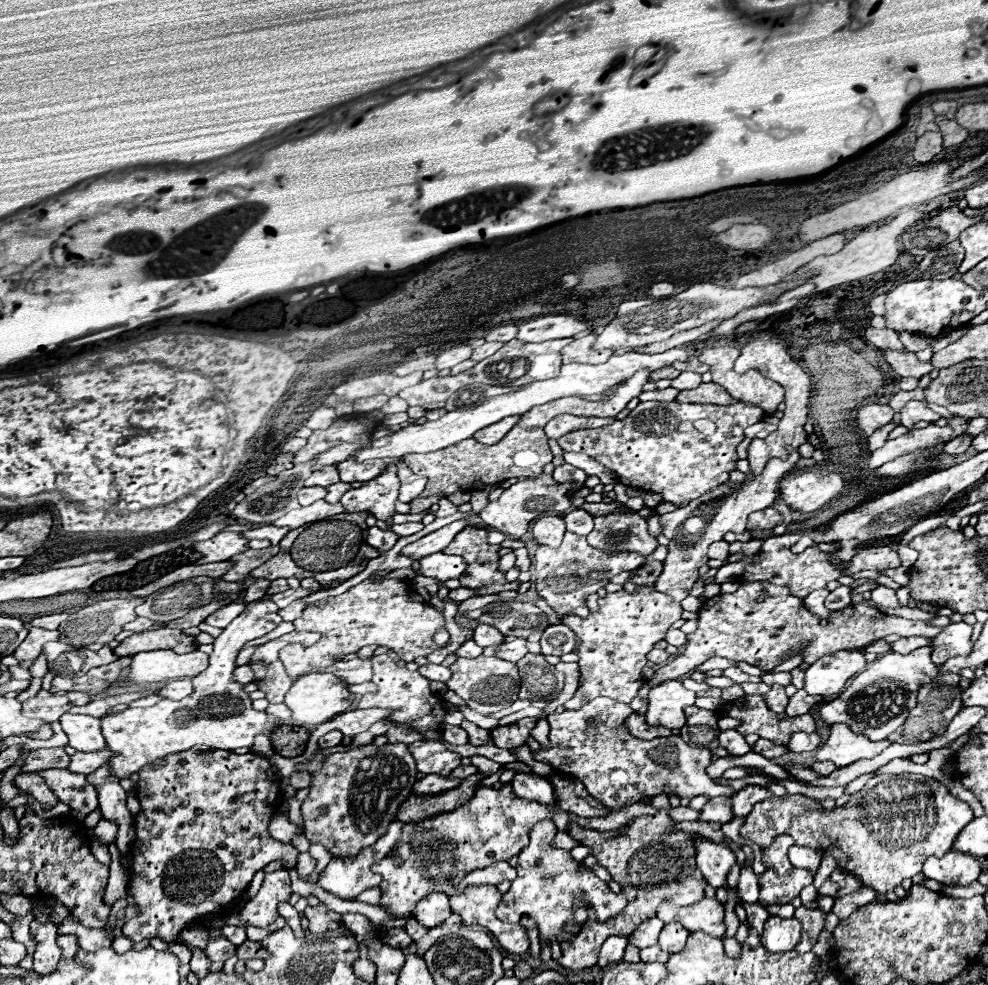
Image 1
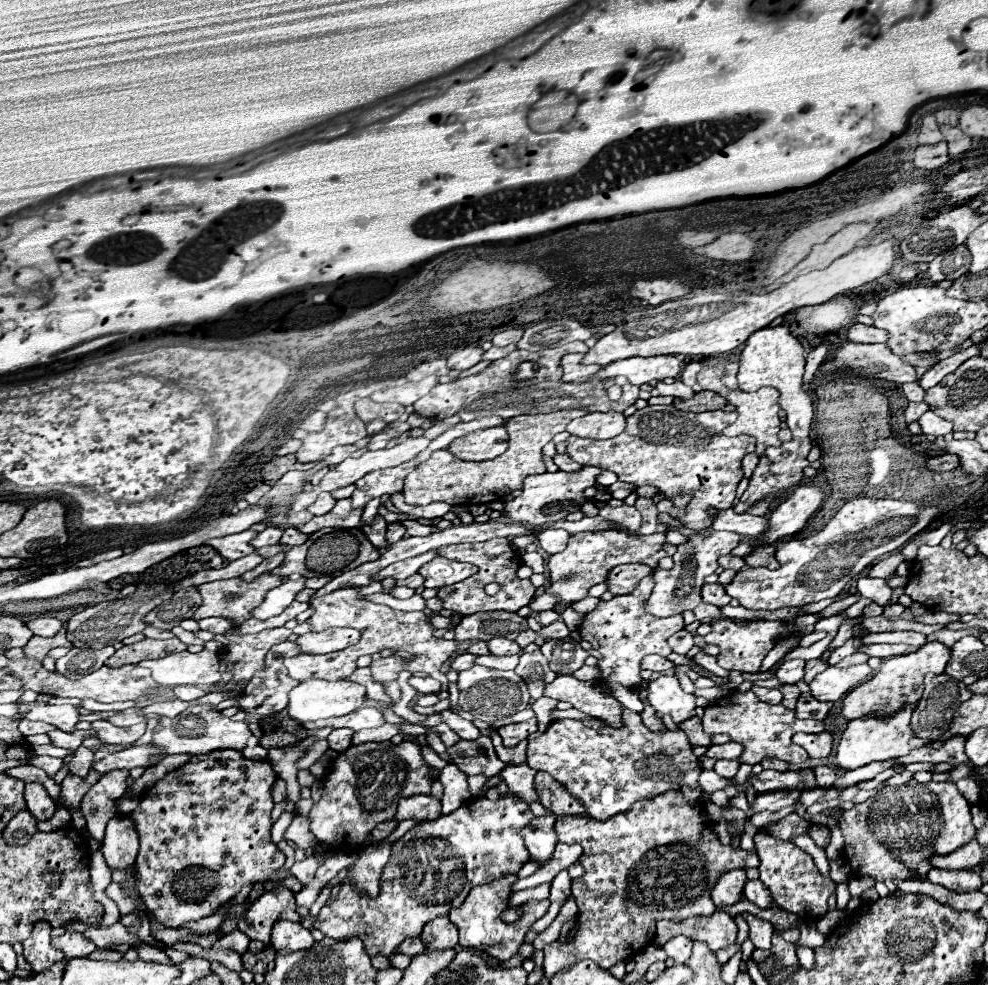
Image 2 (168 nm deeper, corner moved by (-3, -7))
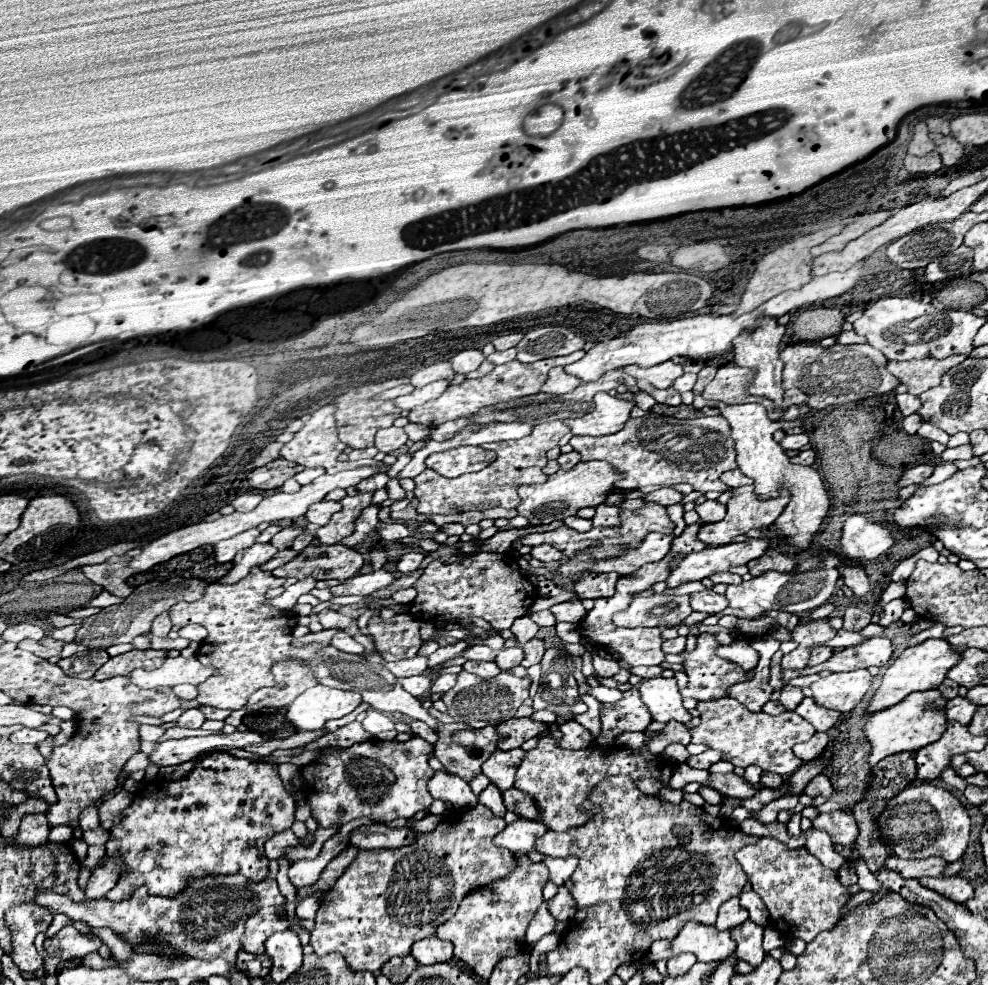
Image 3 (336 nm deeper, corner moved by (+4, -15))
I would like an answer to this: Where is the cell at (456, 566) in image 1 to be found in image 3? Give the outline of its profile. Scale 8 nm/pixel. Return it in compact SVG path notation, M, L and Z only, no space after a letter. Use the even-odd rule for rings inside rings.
M416 550L406 552L406 554L402 554L402 556L398 558L396 570L402 572L402 574L410 574L410 572L414 572L414 570L420 568L422 560L424 560L424 554L422 554L422 552L416 552Z

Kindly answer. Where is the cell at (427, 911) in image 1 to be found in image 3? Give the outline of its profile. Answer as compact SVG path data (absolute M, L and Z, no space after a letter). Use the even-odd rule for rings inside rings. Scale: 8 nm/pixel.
M428 936L424 940L418 940L412 946L412 956L418 964L440 964L452 960L452 944L446 940L440 940L436 936Z

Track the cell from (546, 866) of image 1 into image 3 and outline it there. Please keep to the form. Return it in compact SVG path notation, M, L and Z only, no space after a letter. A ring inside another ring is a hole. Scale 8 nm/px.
M518 818L512 824L508 824L500 834L494 836L494 844L500 848L506 848L510 852L532 852L536 838L540 838L546 832L544 824L540 820L528 820Z

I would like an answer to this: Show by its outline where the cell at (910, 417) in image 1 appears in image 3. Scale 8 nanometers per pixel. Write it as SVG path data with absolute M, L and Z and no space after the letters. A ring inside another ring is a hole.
M922 422L922 426L918 428L918 436L926 438L926 440L936 440L936 442L940 442L940 444L946 444L948 438L950 438L946 432L942 432L940 428L936 428L936 426L930 424L930 422Z

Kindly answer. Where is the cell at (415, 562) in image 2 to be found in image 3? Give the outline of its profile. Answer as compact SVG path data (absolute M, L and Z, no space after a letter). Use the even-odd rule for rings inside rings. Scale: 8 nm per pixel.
M376 570L376 572L368 572L368 574L358 574L354 578L348 578L346 582L330 588L330 592L334 596L348 596L348 594L358 594L358 596L368 596L374 590L380 590L384 586L390 586L396 580L396 574L388 572L388 570Z

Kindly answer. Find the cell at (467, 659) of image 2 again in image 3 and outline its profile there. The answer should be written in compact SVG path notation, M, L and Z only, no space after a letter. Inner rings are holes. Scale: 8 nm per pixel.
M448 672L440 674L440 676L434 680L434 684L432 684L432 688L430 688L430 694L438 694L438 692L450 690L450 688L454 686L454 682L456 682L454 678L456 678L456 674L448 674Z

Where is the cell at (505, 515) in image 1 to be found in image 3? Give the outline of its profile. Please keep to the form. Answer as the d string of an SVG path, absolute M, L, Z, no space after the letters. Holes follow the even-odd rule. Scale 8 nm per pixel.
M602 460L592 462L578 462L572 470L558 470L556 474L548 476L544 484L532 484L532 486L520 486L520 506L516 508L520 516L528 518L532 526L538 524L550 524L554 520L564 520L568 516L574 516L580 508L586 506L598 506L604 504L608 494L614 490L614 484L622 480L624 474Z

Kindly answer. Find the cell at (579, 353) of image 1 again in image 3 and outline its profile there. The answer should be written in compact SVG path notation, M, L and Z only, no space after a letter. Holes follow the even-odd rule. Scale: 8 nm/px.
M560 366L552 368L548 374L548 380L544 382L544 386L540 388L540 392L546 394L568 394L572 392L582 380L576 380L574 376L568 376Z

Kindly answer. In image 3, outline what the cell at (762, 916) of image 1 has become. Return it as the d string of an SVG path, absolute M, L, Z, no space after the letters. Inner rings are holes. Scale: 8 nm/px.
M750 920L744 922L740 928L732 930L732 938L736 942L736 952L734 956L738 960L744 960L752 966L760 966L764 960L764 950L762 950L762 932L758 924L752 924Z

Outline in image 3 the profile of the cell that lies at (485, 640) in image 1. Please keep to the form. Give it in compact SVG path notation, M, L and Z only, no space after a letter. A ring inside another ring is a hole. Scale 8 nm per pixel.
M514 646L514 648L502 648L496 656L496 664L500 670L510 670L514 666L518 666L522 662L524 654L522 654L522 648L520 646Z

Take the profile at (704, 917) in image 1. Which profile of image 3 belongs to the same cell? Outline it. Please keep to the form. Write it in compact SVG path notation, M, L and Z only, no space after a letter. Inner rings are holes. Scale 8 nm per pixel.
M688 922L680 930L680 936L676 940L658 940L650 948L650 960L656 962L660 958L670 960L678 954L692 952L698 962L722 962L728 956L732 956L736 950L736 944L730 936L730 932L720 932L714 926Z

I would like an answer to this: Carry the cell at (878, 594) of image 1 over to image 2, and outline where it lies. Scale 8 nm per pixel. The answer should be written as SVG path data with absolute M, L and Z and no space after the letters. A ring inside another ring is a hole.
M861 576L857 580L857 590L859 590L861 596L869 598L871 602L877 602L879 606L889 606L889 600L891 600L891 594L893 594L893 590L885 584L885 580L865 578L865 576Z

